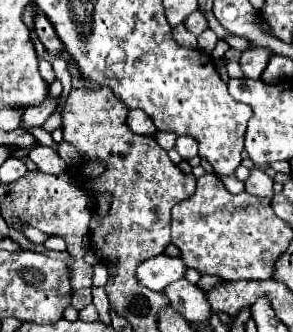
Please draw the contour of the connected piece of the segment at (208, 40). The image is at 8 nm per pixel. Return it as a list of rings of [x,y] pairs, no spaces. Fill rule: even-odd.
[[[207,29],[205,33],[201,33],[197,39],[199,39],[199,49],[201,49],[201,51],[205,51],[205,53],[209,53],[209,55],[213,53],[215,43],[219,41],[219,39],[217,39],[217,35],[215,35],[211,29]]]

